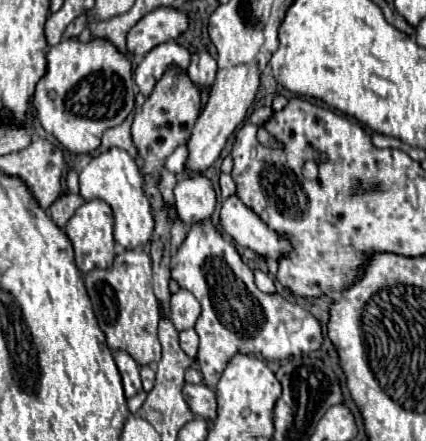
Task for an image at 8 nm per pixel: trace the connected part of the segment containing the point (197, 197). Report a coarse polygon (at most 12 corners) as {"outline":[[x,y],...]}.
{"outline":[[202,174],[174,188],[178,218],[186,226],[216,208],[212,182]]}

